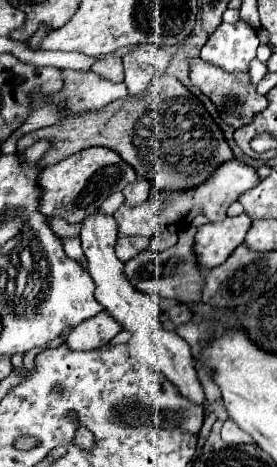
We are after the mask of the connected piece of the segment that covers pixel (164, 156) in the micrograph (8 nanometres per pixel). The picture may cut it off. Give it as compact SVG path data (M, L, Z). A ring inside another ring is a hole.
M168 74L162 80L154 80L142 96L126 96L102 110L24 134L18 140L18 150L28 148L40 138L50 138L52 142L50 152L40 162L44 168L90 146L106 146L118 152L138 176L144 176L160 192L158 202L166 202L170 194L204 184L218 166L234 158L220 126L212 120L204 104L178 78Z

